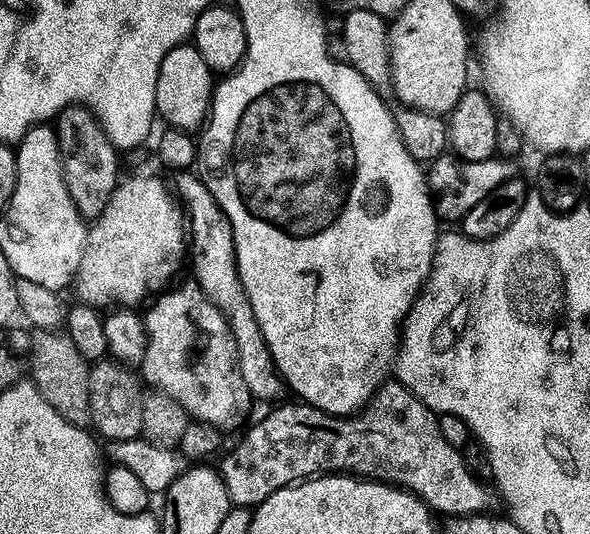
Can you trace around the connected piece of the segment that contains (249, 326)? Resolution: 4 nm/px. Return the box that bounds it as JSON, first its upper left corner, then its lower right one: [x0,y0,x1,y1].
[172,171,284,402]

